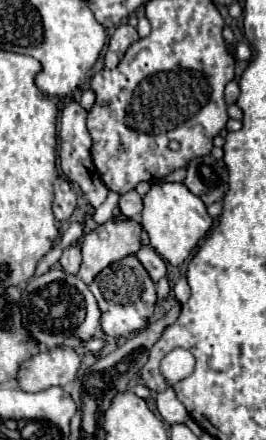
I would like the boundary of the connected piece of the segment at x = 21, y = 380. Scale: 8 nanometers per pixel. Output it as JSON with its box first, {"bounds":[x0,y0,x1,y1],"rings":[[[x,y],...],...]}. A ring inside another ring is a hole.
{"bounds":[16,349,80,393],"rings":[[[46,349],[26,359],[16,375],[16,385],[22,391],[38,393],[48,387],[64,387],[76,379],[80,357],[70,349]]]}

